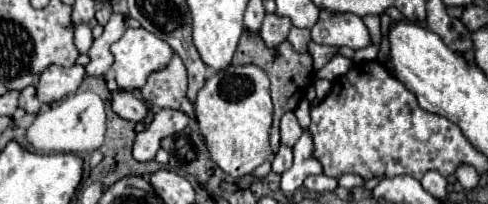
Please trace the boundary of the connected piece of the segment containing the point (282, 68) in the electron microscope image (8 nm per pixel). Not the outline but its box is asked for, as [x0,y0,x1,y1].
[232,31,314,153]

